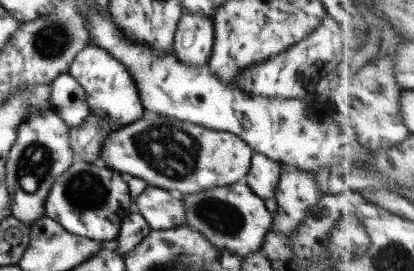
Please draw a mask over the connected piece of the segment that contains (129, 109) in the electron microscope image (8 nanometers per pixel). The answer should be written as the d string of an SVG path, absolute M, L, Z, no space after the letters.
M94 44L85 45L78 54L74 55L67 73L82 87L89 112L99 118L105 118L111 124L123 126L144 116L144 108L131 74L107 50L98 48Z

